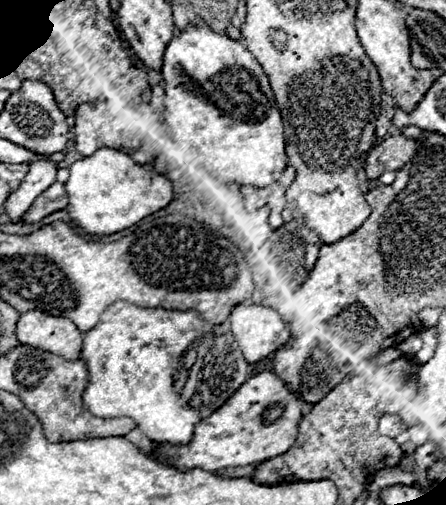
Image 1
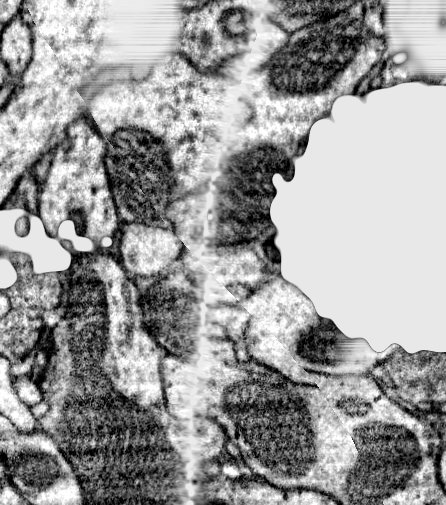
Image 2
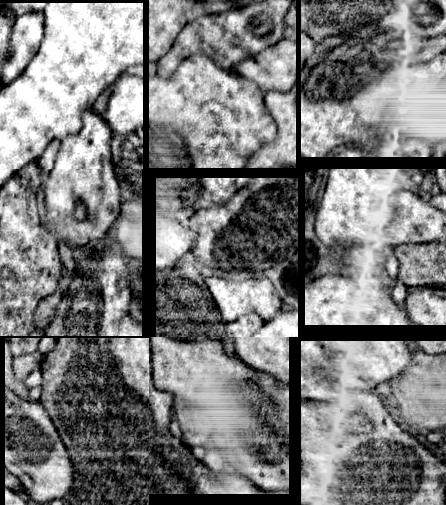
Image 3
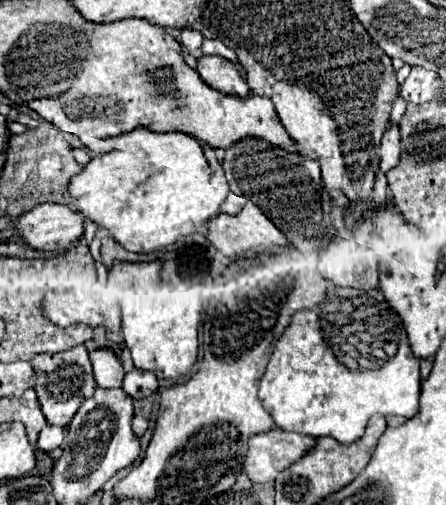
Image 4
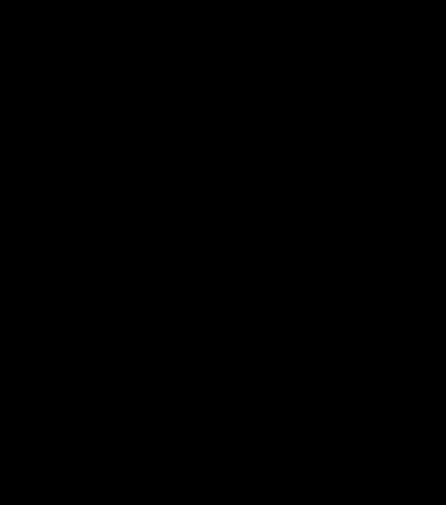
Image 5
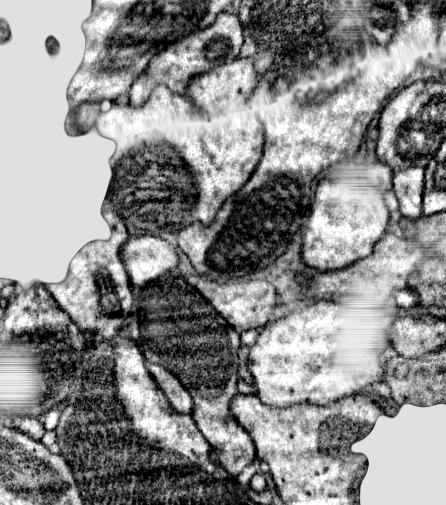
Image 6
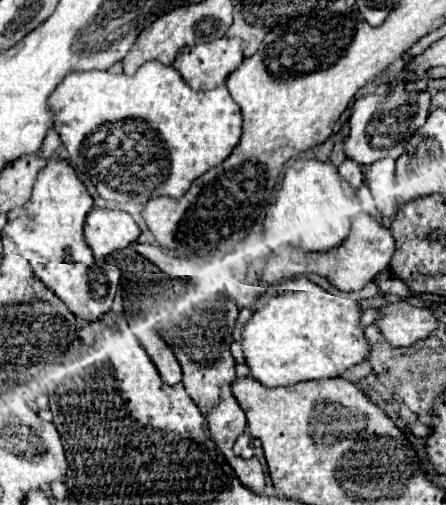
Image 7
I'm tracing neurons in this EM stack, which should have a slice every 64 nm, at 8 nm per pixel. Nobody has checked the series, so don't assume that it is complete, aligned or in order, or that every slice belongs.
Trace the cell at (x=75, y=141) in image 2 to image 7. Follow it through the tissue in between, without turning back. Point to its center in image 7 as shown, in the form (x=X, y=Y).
(x=44, y=243)

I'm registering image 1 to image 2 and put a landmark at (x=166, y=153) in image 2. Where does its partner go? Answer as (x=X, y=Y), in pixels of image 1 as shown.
(x=176, y=356)

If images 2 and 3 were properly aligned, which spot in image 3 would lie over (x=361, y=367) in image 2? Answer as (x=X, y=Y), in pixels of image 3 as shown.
(x=372, y=386)

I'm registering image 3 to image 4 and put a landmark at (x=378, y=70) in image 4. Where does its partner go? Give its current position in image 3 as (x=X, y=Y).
(x=54, y=396)

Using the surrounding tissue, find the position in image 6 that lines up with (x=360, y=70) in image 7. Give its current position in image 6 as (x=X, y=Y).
(x=383, y=79)

